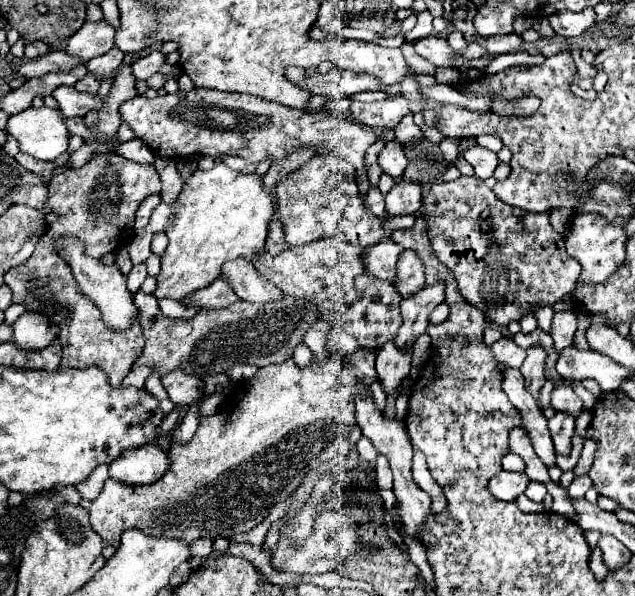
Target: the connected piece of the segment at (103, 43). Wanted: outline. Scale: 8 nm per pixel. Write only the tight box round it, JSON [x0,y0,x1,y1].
[65,22,115,62]

